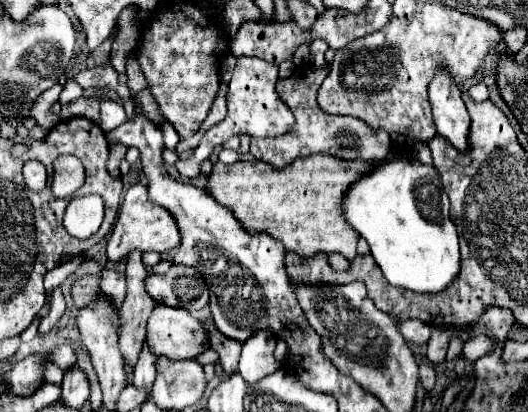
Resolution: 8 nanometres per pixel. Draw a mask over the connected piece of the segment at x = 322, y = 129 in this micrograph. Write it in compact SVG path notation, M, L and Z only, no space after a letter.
M300 65L300 69L296 69L288 79L278 79L276 91L278 91L280 99L294 113L296 123L284 135L252 137L250 153L258 161L270 163L272 167L280 169L286 163L292 163L296 157L314 155L316 151L326 153L326 155L334 155L338 159L350 159L350 161L356 161L356 159L378 161L378 159L384 159L388 155L388 151L390 151L390 135L384 129L374 131L362 119L356 119L356 117L332 117L332 115L326 115L318 107L316 93L318 93L318 87L322 85L322 81L326 77L326 71L328 71L328 67L314 69L312 65Z

